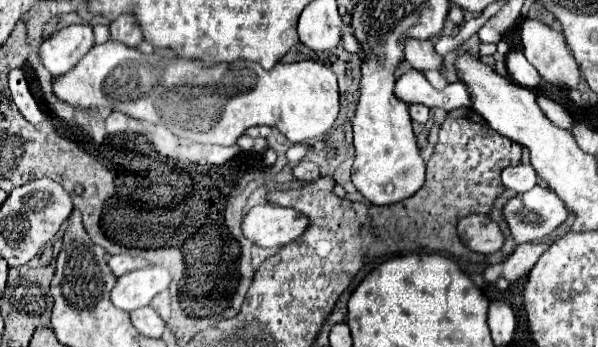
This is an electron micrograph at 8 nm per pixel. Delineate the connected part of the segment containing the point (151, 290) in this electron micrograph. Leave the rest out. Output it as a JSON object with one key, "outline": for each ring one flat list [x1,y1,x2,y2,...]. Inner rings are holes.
{"outline":[[158,266,140,268,116,280,116,286,110,292,110,300,116,308,132,312,136,308,148,306,158,292,168,288,168,284,170,284,170,274,164,268]]}

